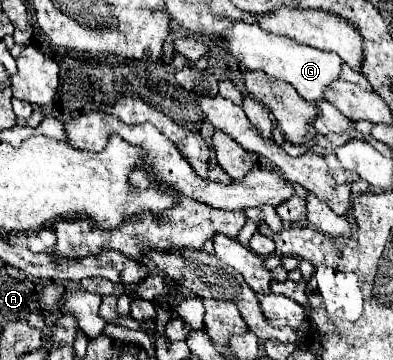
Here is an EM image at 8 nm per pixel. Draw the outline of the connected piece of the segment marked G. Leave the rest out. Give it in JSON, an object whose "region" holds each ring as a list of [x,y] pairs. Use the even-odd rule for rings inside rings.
{"region":[[[235,22],[235,26],[229,32],[225,32],[223,46],[249,70],[263,70],[273,80],[293,84],[295,90],[309,102],[321,102],[325,98],[325,88],[329,88],[331,82],[339,78],[343,66],[343,60],[337,54],[321,52],[317,48],[297,44],[295,40],[261,32],[257,24],[245,24],[245,22]]]}

